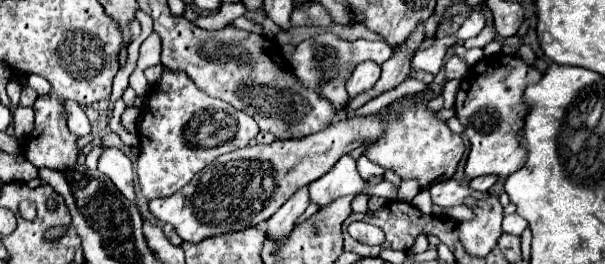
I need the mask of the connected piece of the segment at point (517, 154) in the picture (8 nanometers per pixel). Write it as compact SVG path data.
M508 54L484 56L464 76L456 96L454 110L456 118L464 126L464 134L470 140L470 154L464 166L464 176L468 182L488 174L506 178L524 166L526 150L518 144L514 130L520 128L522 116L526 114L522 94L530 84L536 84L540 78L542 74L538 70L522 62L518 56Z

